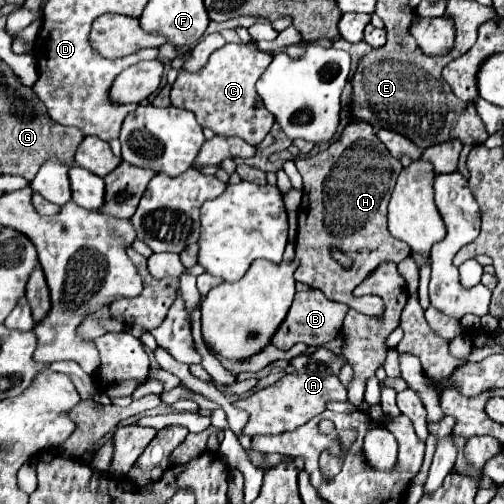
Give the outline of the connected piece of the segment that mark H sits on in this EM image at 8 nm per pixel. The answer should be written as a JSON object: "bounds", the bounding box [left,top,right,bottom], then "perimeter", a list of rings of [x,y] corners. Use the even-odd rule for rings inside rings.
{"bounds":[294,119,410,315],"perimeter":[[[350,119],[340,139],[330,143],[328,149],[316,155],[298,157],[294,163],[304,179],[304,195],[298,209],[296,253],[300,267],[296,271],[296,281],[320,289],[330,301],[346,303],[364,315],[383,313],[384,303],[380,297],[356,298],[352,291],[382,263],[400,263],[410,255],[410,247],[394,239],[386,227],[386,207],[396,177],[402,171],[402,163],[386,151],[374,129],[370,129],[370,123],[358,119]],[[334,245],[352,255],[352,269],[342,269],[330,259],[330,247]]]}

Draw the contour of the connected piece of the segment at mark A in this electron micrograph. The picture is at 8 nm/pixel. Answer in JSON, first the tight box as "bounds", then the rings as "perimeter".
{"bounds":[236,347,346,437],"perimeter":[[[320,347],[316,353],[312,355],[300,355],[296,359],[292,359],[292,367],[296,369],[294,375],[284,375],[278,383],[262,389],[262,391],[256,391],[256,393],[250,393],[246,399],[240,399],[236,405],[246,409],[250,413],[250,421],[248,425],[244,427],[244,433],[254,437],[254,435],[280,435],[284,431],[294,431],[298,429],[300,425],[308,423],[312,417],[320,415],[324,409],[326,409],[326,403],[328,401],[346,401],[346,387],[340,383],[338,379],[338,373],[340,373],[340,367],[344,365],[344,359],[324,347]]]}

